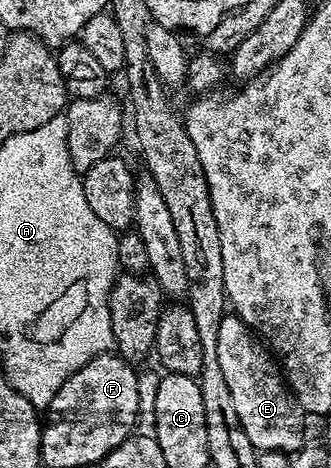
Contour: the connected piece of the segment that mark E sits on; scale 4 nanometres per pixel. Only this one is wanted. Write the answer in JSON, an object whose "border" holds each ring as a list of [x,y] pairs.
{"border":[[[227,313],[220,321],[216,357],[220,357],[220,370],[224,373],[224,381],[228,381],[228,390],[232,392],[232,401],[236,404],[240,425],[244,425],[244,433],[248,433],[248,441],[252,441],[258,451],[301,451],[307,416],[286,386],[275,356],[238,315]]]}

